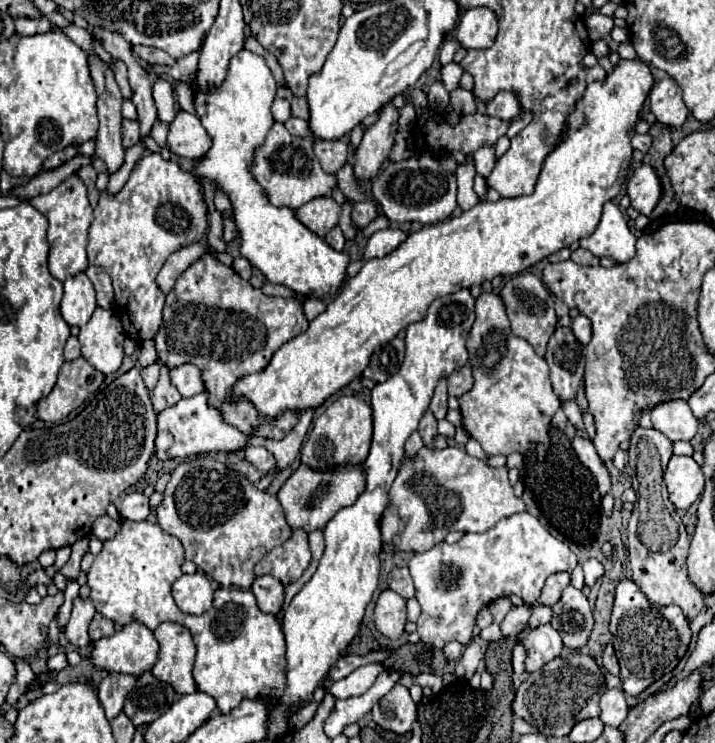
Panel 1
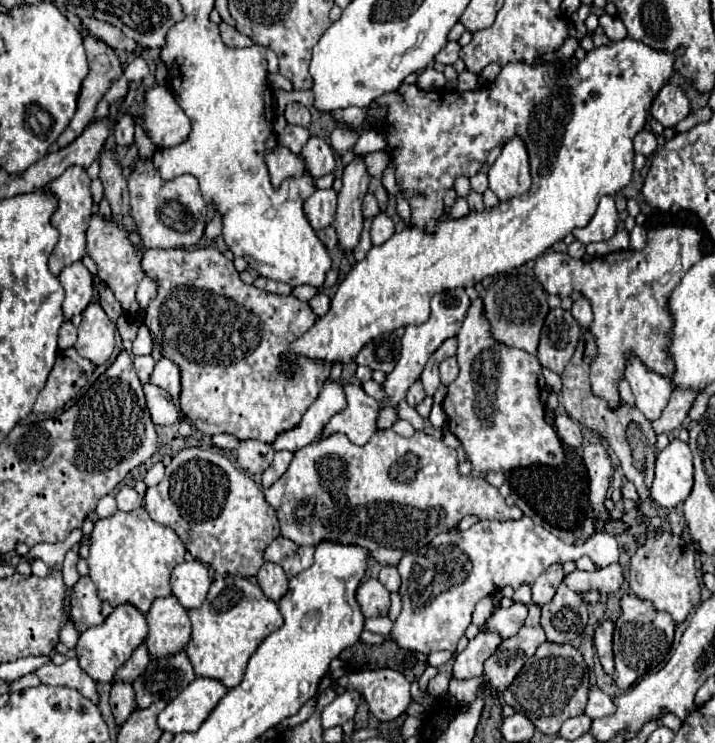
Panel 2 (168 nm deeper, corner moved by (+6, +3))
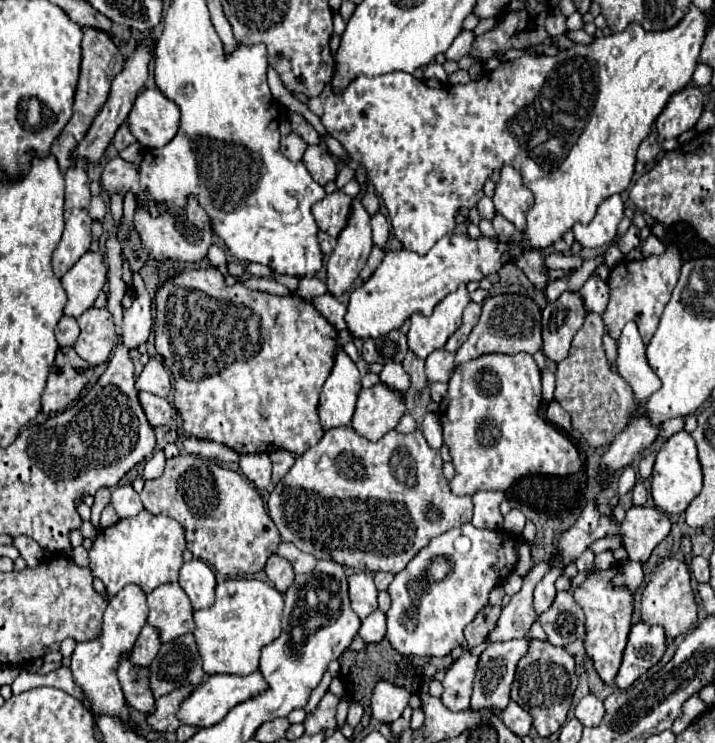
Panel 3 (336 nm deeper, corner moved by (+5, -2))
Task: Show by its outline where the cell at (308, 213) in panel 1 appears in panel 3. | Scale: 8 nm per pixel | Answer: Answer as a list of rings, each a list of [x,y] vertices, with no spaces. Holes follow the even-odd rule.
[[[336,190],[332,194],[326,194],[320,202],[316,202],[312,206],[312,214],[318,228],[336,238],[348,224],[350,208],[352,208],[352,196],[346,196],[344,192]]]

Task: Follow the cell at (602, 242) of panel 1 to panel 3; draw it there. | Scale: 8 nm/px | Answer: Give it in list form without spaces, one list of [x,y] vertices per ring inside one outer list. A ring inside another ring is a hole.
[[[614,194],[612,198],[604,200],[590,224],[580,224],[576,222],[572,226],[574,238],[584,246],[584,248],[604,248],[610,244],[616,236],[618,224],[624,218],[624,202],[620,194]]]

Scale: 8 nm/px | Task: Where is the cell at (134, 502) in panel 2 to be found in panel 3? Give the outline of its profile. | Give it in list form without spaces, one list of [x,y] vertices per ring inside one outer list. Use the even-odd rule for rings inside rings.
[[[130,484],[114,488],[112,506],[120,518],[132,518],[144,510],[140,496],[134,492],[134,488]]]

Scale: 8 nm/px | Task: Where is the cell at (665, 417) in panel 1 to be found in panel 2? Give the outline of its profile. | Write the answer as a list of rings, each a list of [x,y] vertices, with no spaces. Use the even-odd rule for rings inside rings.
[[[631,357],[631,363],[625,369],[625,379],[631,385],[635,395],[637,409],[649,419],[655,421],[663,415],[669,397],[673,393],[673,383],[669,379],[659,377],[657,373],[645,369],[637,359]]]

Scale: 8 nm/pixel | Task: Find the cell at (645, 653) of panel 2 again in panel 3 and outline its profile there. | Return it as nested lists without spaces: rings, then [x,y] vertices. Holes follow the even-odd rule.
[[[644,622],[634,624],[624,650],[622,666],[616,674],[616,686],[626,690],[634,684],[650,666],[654,666],[666,650],[666,636],[660,626],[648,626]]]

